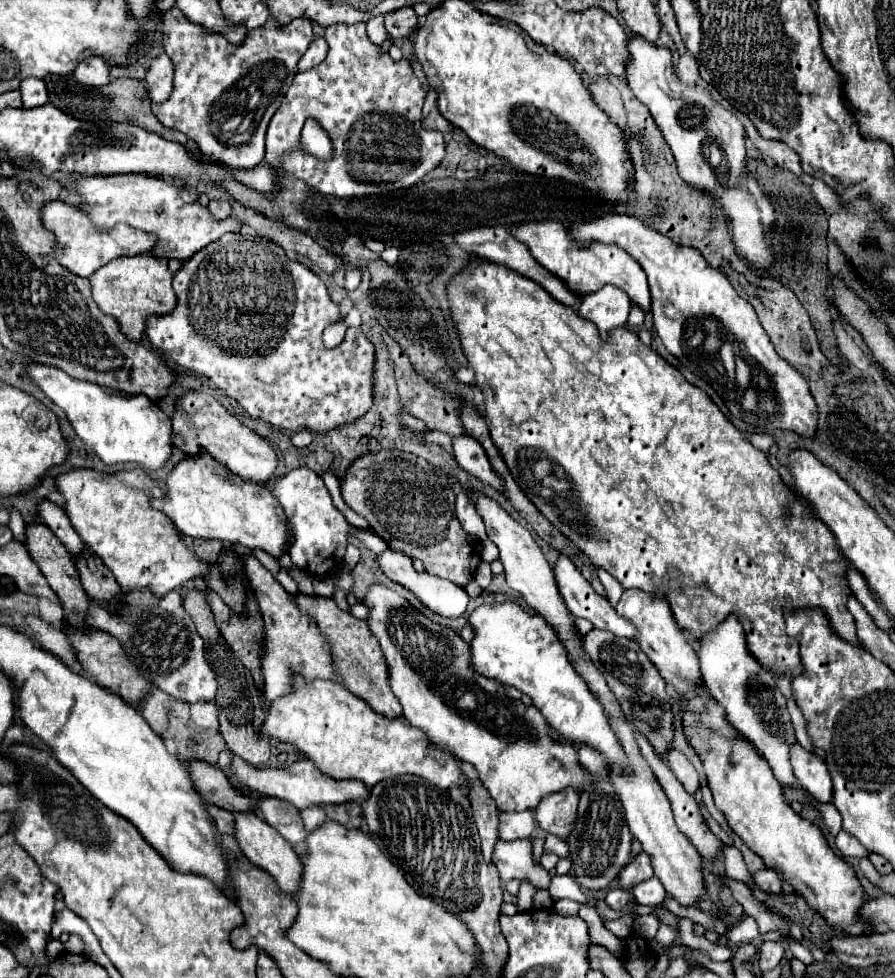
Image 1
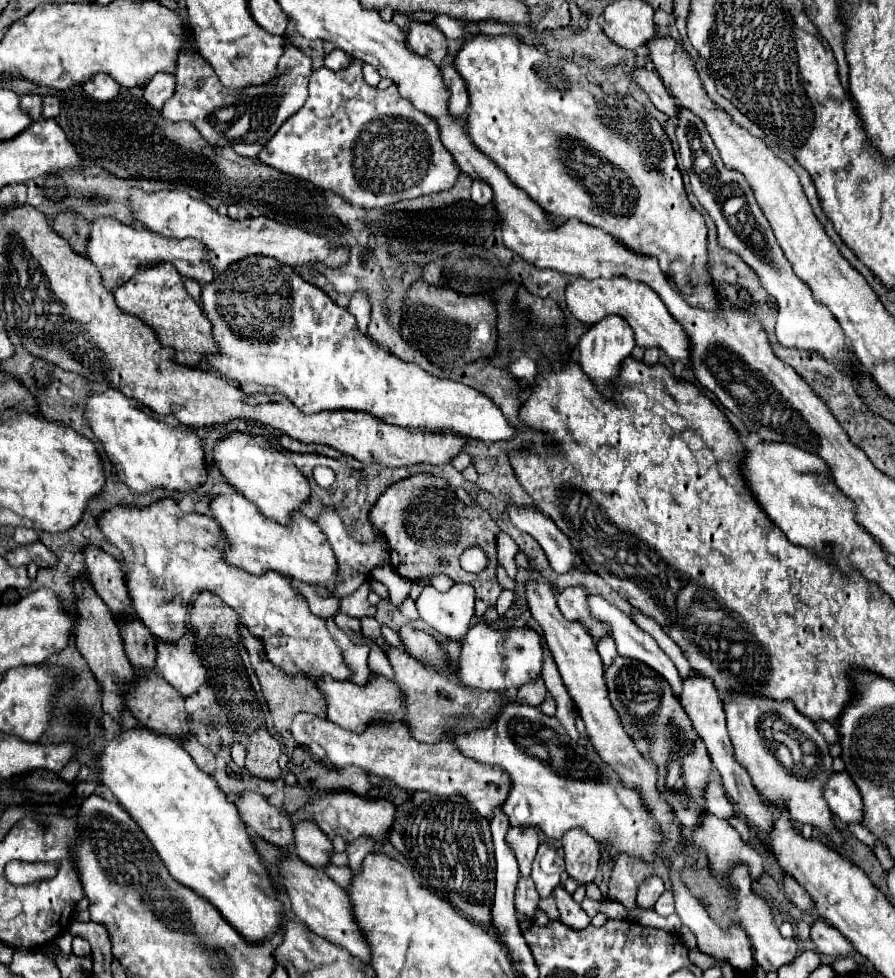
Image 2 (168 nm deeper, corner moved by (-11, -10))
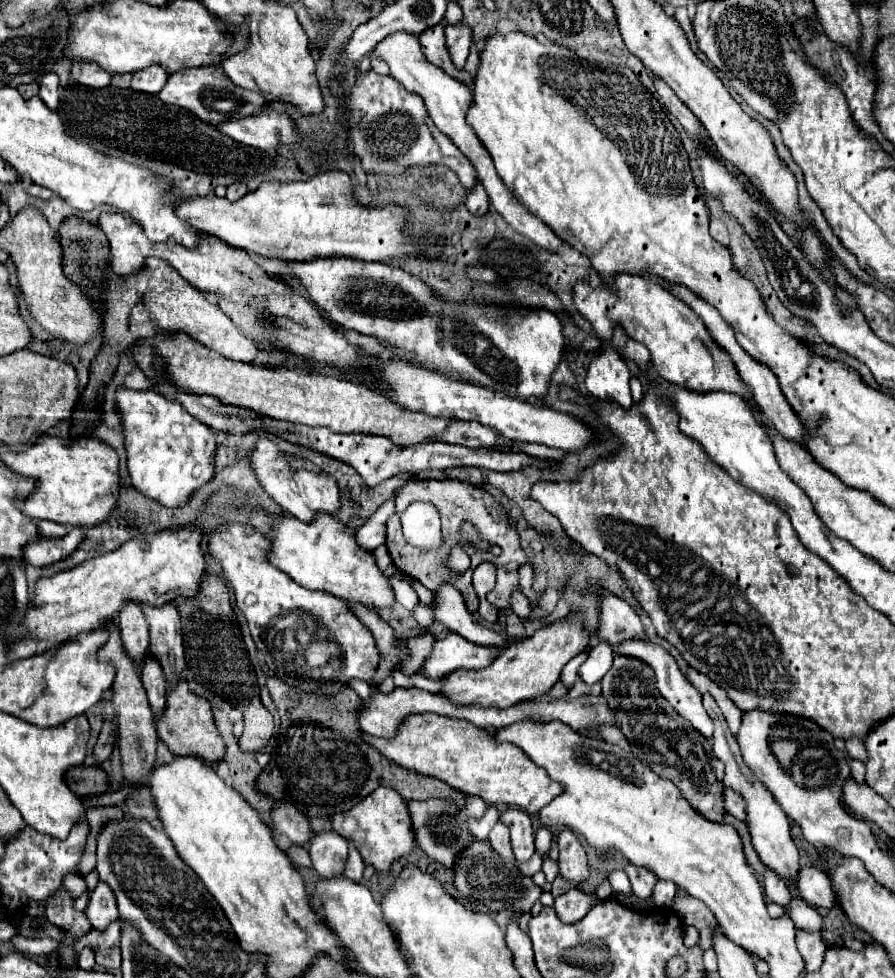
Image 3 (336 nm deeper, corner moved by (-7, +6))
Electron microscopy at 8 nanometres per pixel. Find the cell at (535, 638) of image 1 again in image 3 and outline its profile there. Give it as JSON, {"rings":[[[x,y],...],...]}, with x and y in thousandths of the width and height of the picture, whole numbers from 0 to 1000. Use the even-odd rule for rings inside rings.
{"rings":[[[499,646],[497,650],[486,654],[479,673],[468,683],[468,689],[482,695],[493,695],[513,683],[542,683],[544,679],[549,679],[549,675],[553,675],[558,667],[558,663],[533,661],[513,652],[508,646]]]}

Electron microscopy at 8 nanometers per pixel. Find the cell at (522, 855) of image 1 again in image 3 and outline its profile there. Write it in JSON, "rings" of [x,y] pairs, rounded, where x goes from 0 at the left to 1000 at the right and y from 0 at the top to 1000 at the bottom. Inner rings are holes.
{"rings":[[[638,908],[631,914],[620,918],[620,933],[627,943],[642,945],[647,939],[651,939],[665,924],[669,924],[672,918],[665,912],[654,912],[649,908]]]}

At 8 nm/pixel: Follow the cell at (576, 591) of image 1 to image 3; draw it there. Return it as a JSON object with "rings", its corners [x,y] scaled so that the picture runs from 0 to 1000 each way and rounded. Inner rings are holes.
{"rings":[[[703,654],[703,656],[696,656],[692,661],[692,667],[698,669],[698,671],[707,671],[707,673],[714,673],[718,675],[723,681],[730,683],[732,687],[732,697],[734,697],[734,706],[736,710],[754,724],[754,728],[759,732],[763,732],[765,736],[772,738],[772,742],[783,748],[788,755],[794,755],[797,753],[797,738],[794,734],[790,732],[785,720],[783,720],[783,710],[768,697],[768,693],[761,689],[756,677],[750,673],[747,667],[743,667],[736,658],[730,658],[730,656],[716,656],[716,654]]]}

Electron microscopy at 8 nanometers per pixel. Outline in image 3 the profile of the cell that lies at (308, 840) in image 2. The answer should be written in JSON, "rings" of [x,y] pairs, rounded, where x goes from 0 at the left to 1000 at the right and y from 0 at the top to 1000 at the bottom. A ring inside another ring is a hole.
{"rings":[[[377,851],[352,853],[345,863],[345,873],[350,879],[350,888],[359,894],[359,898],[383,896],[390,863]]]}

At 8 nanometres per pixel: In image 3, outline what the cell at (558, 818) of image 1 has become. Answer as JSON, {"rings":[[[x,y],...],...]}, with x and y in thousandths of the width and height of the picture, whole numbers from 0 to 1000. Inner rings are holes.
{"rings":[[[627,849],[622,853],[622,867],[625,867],[625,894],[640,904],[649,904],[658,898],[658,881],[654,867],[649,865],[647,857],[638,849]]]}

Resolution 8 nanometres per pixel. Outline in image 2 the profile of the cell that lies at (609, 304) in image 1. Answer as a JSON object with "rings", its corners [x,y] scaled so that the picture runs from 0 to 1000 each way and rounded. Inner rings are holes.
{"rings":[[[687,321],[676,323],[669,331],[663,331],[651,339],[651,344],[647,346],[647,370],[660,384],[660,389],[667,393],[669,401],[680,401],[680,403],[685,401],[685,391],[687,384],[692,382],[692,374],[705,362],[707,354],[709,354],[709,344],[705,339],[705,333],[701,331],[701,327]]]}

